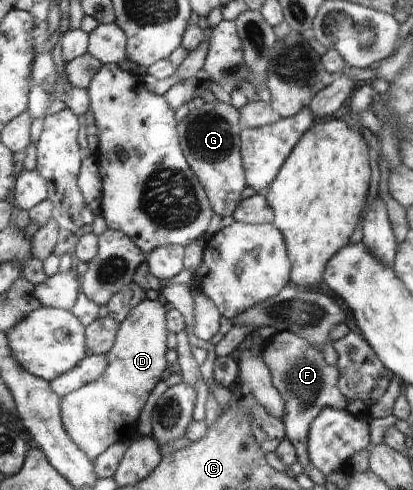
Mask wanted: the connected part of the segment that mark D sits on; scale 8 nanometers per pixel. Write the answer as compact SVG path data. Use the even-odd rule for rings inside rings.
M146 298L132 307L124 321L119 323L111 350L106 353L108 365L104 373L96 381L61 399L59 411L64 429L90 461L96 460L111 445L128 442L138 435L138 415L169 364L164 359L168 350L167 314L168 306L158 300Z

